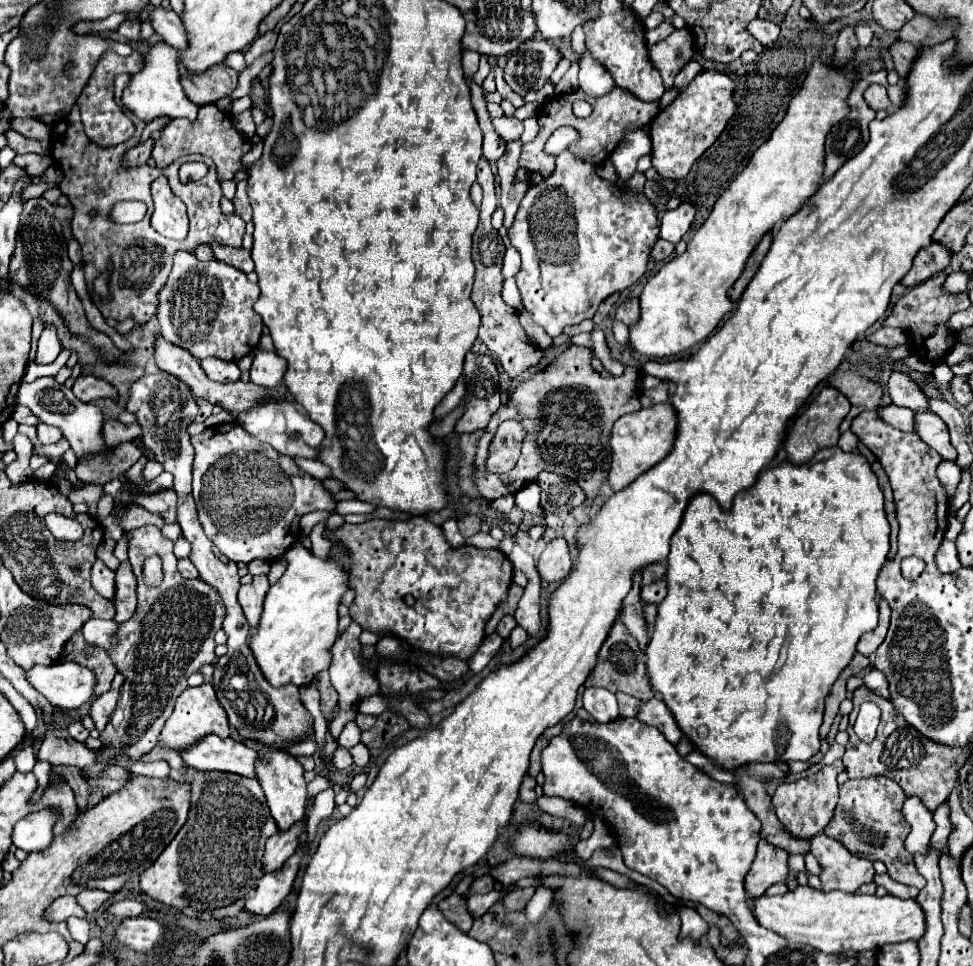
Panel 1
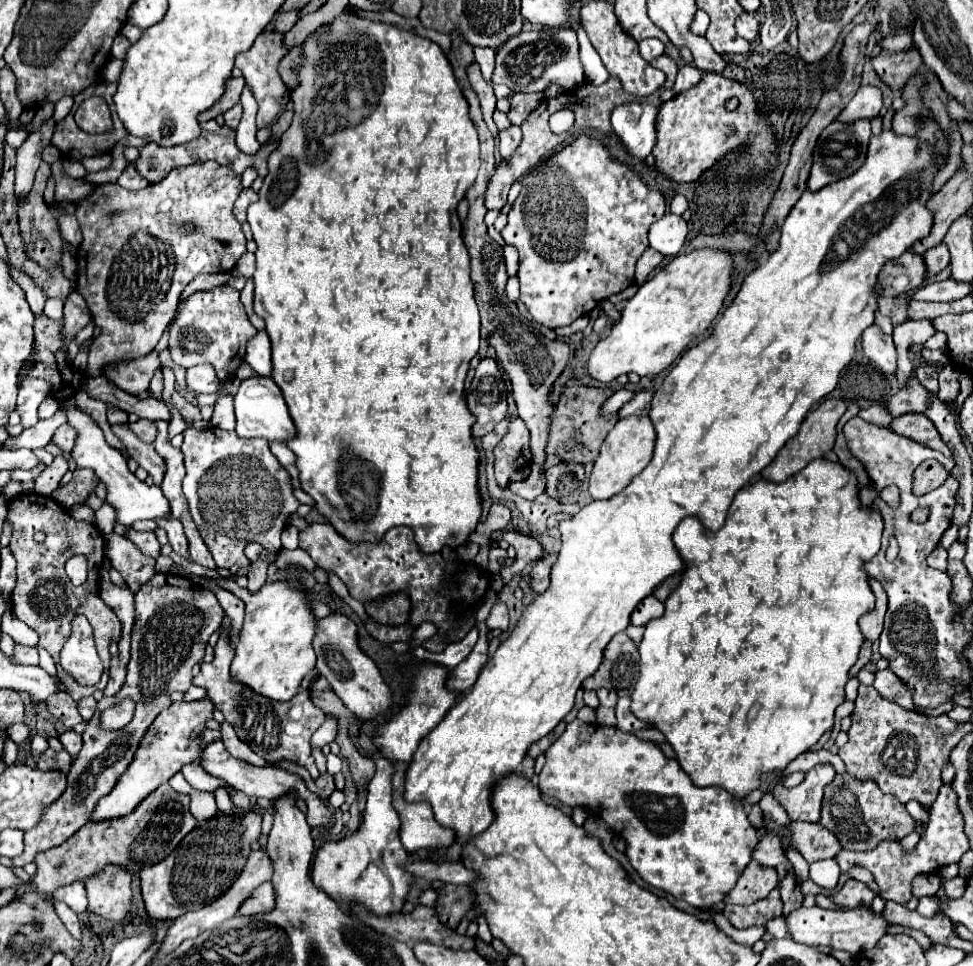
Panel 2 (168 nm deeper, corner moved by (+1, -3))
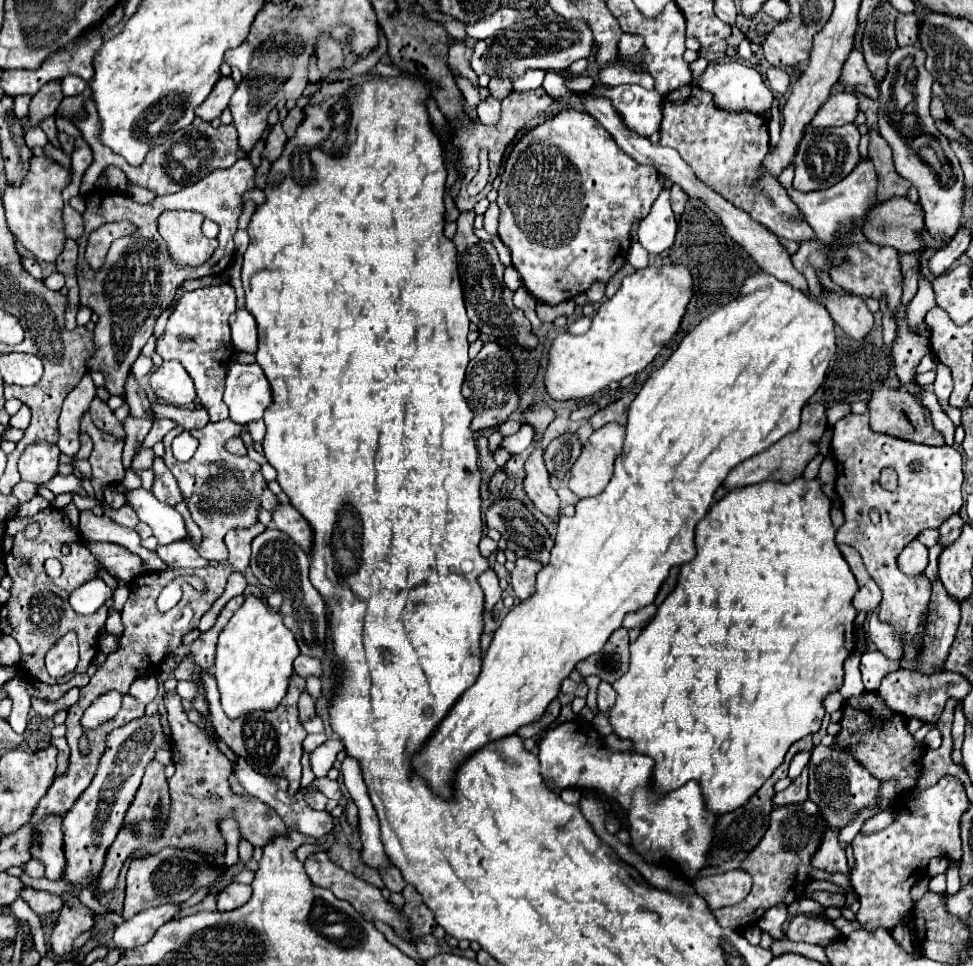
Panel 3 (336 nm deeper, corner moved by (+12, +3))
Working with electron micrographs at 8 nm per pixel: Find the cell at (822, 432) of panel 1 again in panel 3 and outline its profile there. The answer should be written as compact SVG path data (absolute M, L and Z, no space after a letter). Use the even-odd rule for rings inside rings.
M808 403L808 405L804 405L800 427L794 433L782 437L778 443L774 443L766 451L746 459L740 465L736 465L736 469L732 469L732 473L726 477L724 487L726 489L738 489L738 487L746 487L746 485L752 485L752 483L762 483L766 479L788 483L794 477L800 477L804 473L806 463L820 449L820 441L822 441L822 435L826 431L826 425L828 425L828 421L826 421L826 407L822 403Z

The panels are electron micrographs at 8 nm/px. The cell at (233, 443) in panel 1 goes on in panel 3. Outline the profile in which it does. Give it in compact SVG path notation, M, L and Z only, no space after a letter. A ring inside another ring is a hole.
M218 421L218 423L208 423L202 429L192 429L190 435L198 439L198 449L194 457L186 463L180 463L174 459L170 451L170 443L176 435L180 435L184 429L176 425L170 433L164 437L166 453L164 461L172 475L178 481L178 487L182 491L184 503L188 505L194 523L202 529L202 545L198 553L208 559L208 561L226 561L226 545L224 545L224 535L230 529L248 529L258 523L258 513L262 509L260 505L260 495L264 489L268 489L268 481L262 477L260 465L252 461L248 455L234 455L226 449L226 441L232 437L242 435L242 425L232 423L232 421Z

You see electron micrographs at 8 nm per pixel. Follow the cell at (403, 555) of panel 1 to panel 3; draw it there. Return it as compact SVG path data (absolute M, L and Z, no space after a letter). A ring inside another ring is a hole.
M280 505L272 513L272 519L274 519L274 525L280 531L284 531L286 535L290 535L300 549L304 549L306 553L312 551L312 545L314 545L312 527L308 525L308 521L292 505Z

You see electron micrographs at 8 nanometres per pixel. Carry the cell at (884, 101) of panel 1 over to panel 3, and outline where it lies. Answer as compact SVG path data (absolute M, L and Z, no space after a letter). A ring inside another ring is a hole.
M834 93L812 119L812 127L836 127L852 123L858 115L858 97L854 93Z

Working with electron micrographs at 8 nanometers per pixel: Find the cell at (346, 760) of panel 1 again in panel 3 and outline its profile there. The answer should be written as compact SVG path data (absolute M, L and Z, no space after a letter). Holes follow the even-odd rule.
M326 741L310 753L310 767L316 777L325 777L336 761L338 751L342 751L342 741Z

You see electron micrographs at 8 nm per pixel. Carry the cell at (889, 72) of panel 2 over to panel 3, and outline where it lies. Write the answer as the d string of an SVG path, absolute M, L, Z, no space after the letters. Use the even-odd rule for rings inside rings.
M858 49L850 51L850 55L844 63L844 69L842 69L840 83L846 85L846 89L850 89L850 91L858 89L860 93L866 93L872 99L876 99L880 95L880 83L870 73L870 69L864 61L864 55Z

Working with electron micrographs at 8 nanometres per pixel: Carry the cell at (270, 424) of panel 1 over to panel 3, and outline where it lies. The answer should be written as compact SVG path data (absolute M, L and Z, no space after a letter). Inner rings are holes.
M232 363L226 375L226 391L224 391L224 403L230 409L230 419L240 425L248 425L252 421L262 419L264 411L272 405L272 389L270 383L258 363L244 365L244 363Z

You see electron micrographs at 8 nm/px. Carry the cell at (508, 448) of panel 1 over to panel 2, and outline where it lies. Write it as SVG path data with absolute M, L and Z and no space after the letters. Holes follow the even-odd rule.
M453 31L451 33L451 51L445 55L453 67L453 73L457 77L457 83L459 83L467 103L469 103L471 121L477 127L479 141L481 141L481 167L479 167L475 183L465 193L465 199L469 199L469 215L463 223L463 241L471 255L471 279L475 283L475 299L477 299L477 305L481 311L481 337L489 341L489 345L497 353L497 359L501 361L503 369L507 371L511 385L513 385L513 397L515 397L515 403L519 409L519 417L525 421L527 429L531 431L531 455L533 455L531 457L531 473L525 481L511 483L509 489L525 499L537 499L541 493L545 493L545 459L547 459L545 447L547 447L551 415L555 411L555 405L549 403L549 393L553 389L553 383L563 373L563 369L569 361L569 345L559 339L549 341L545 335L531 331L531 323L527 323L521 317L517 303L509 301L505 295L505 285L507 285L509 277L505 271L503 249L499 243L495 243L489 237L487 225L483 223L483 217L487 213L487 209L483 205L483 195L487 189L487 181L495 169L495 157L493 157L495 139L483 121L477 95L471 89L471 85L467 81L467 73L465 73L465 67L471 65L471 61L473 61L473 47L463 39L463 35L459 35L459 31Z

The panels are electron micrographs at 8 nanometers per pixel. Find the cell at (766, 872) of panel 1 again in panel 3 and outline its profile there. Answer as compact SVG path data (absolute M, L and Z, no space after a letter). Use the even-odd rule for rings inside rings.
M742 869L728 871L722 875L708 875L696 879L694 889L706 899L708 907L714 911L742 901L752 889L752 875Z

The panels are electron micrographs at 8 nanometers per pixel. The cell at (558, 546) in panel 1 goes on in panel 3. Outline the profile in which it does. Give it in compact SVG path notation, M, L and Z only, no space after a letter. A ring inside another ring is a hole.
M528 557L516 559L516 567L510 573L510 583L512 583L514 595L520 601L528 599L534 593L534 579L536 579L536 573L540 571L540 567L542 567L540 561L534 561L534 559L528 559Z

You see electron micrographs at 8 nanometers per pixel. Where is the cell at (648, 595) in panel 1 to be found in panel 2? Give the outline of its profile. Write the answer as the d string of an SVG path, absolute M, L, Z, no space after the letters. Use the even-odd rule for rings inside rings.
M647 597L643 603L639 603L639 607L635 607L635 611L631 615L631 623L645 627L649 621L661 617L663 611L665 611L665 607L663 607L663 603L659 599Z

